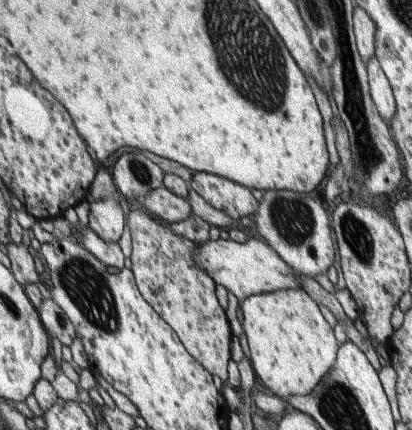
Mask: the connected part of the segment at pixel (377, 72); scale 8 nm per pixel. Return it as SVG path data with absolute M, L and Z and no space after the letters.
M372 56L367 62L367 73L372 100L382 115L382 119L389 126L396 112L396 103L385 70L380 66L379 60L375 56Z

